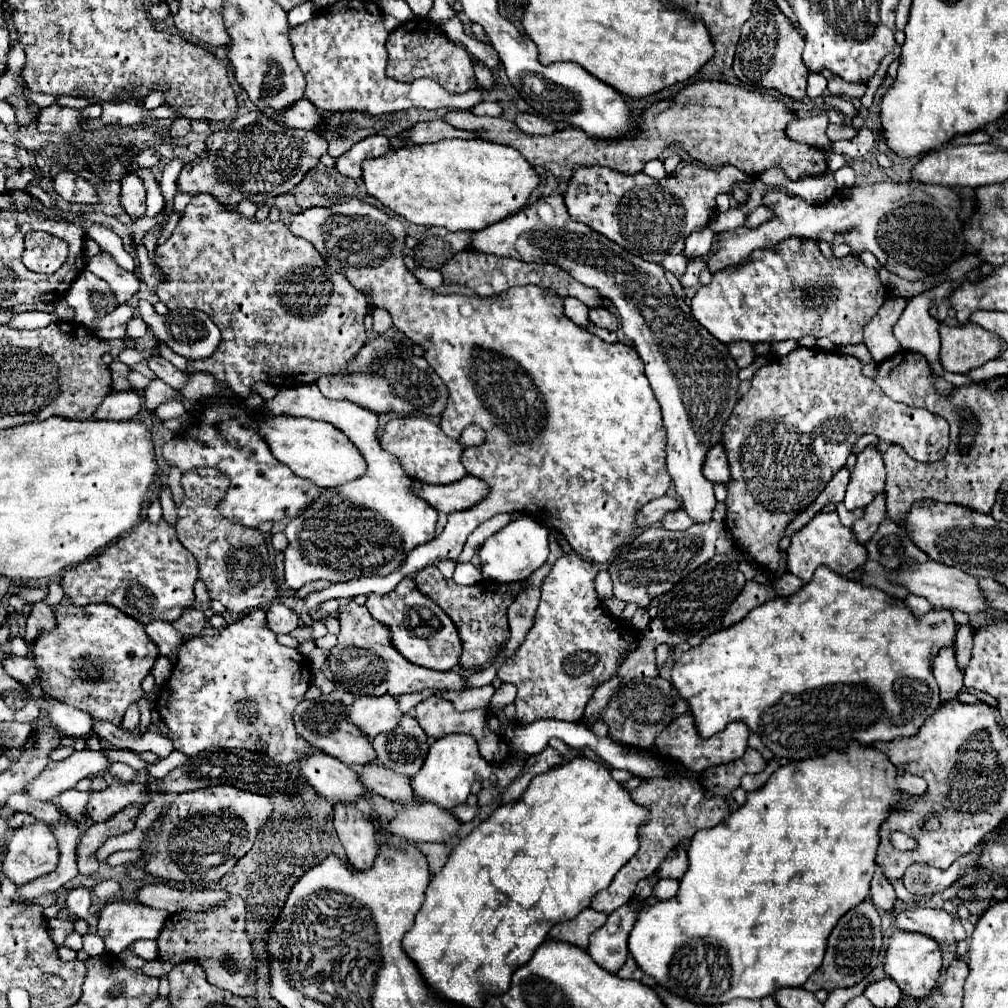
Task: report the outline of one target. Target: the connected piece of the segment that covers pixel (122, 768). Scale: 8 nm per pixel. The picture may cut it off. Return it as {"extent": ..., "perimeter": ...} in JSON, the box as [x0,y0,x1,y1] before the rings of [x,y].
{"extent":[109,762,137,784],"perimeter":[[[120,762],[112,764],[109,772],[116,781],[119,781],[123,784],[132,782],[137,775],[137,771]]]}

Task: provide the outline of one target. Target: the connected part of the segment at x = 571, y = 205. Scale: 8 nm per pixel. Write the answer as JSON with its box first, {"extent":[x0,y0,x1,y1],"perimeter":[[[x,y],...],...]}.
{"extent":[564,164,752,262],"perimeter":[[[686,164],[672,176],[664,176],[660,180],[650,178],[644,172],[622,176],[608,168],[578,168],[578,172],[574,172],[574,180],[568,182],[564,202],[572,220],[590,226],[644,260],[660,262],[666,254],[680,254],[684,240],[694,230],[710,222],[716,212],[716,196],[720,192],[730,192],[734,182],[751,180],[752,176],[734,166],[712,170]]]}

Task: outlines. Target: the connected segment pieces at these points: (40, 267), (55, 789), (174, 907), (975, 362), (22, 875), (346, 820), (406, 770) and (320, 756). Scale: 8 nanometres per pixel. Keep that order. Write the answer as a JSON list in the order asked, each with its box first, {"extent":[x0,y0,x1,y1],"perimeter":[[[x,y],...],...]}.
[{"extent":[22,232,68,274],"perimeter":[[[38,232],[37,235],[25,235],[24,243],[22,262],[34,272],[52,274],[68,258],[68,244],[52,234]]]},{"extent":[28,750,108,802],"perimeter":[[[80,750],[72,756],[50,762],[30,784],[28,792],[36,800],[52,802],[60,792],[74,788],[82,778],[96,778],[108,770],[108,750]]]},{"extent":[136,884,226,914],"perimeter":[[[144,884],[136,892],[136,902],[150,908],[160,908],[170,914],[182,910],[206,910],[226,900],[226,892],[220,890],[202,890],[202,892],[184,892],[170,884]]]},{"extent":[940,322,1002,374],"perimeter":[[[966,322],[962,326],[940,326],[942,364],[948,372],[964,374],[1000,356],[1002,338],[980,324]]]},{"extent":[2,822,58,886],"perimeter":[[[44,822],[16,828],[6,846],[2,872],[16,886],[50,874],[58,864],[58,844]]]},{"extent":[334,802,378,870],"perimeter":[[[338,802],[334,804],[334,828],[344,844],[348,862],[358,870],[368,868],[378,850],[376,830],[368,816],[364,816],[356,804]]]},{"extent":[372,714,428,776],"perimeter":[[[406,714],[390,734],[378,734],[372,738],[372,746],[380,766],[404,776],[414,776],[426,758],[428,736],[418,722]]]},{"extent":[296,752,368,802],"perimeter":[[[312,752],[310,756],[302,756],[296,762],[296,768],[306,782],[330,802],[356,802],[368,794],[368,790],[360,784],[358,774],[330,754]]]}]

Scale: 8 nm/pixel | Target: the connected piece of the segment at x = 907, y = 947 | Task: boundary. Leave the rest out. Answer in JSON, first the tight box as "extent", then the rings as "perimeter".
{"extent":[884,930,942,998],"perimeter":[[[896,930],[890,936],[884,970],[892,980],[896,980],[902,994],[916,998],[930,994],[930,990],[936,986],[936,980],[940,976],[940,968],[942,968],[940,944],[934,944],[934,938],[922,936],[918,932],[902,932],[902,930]]]}

